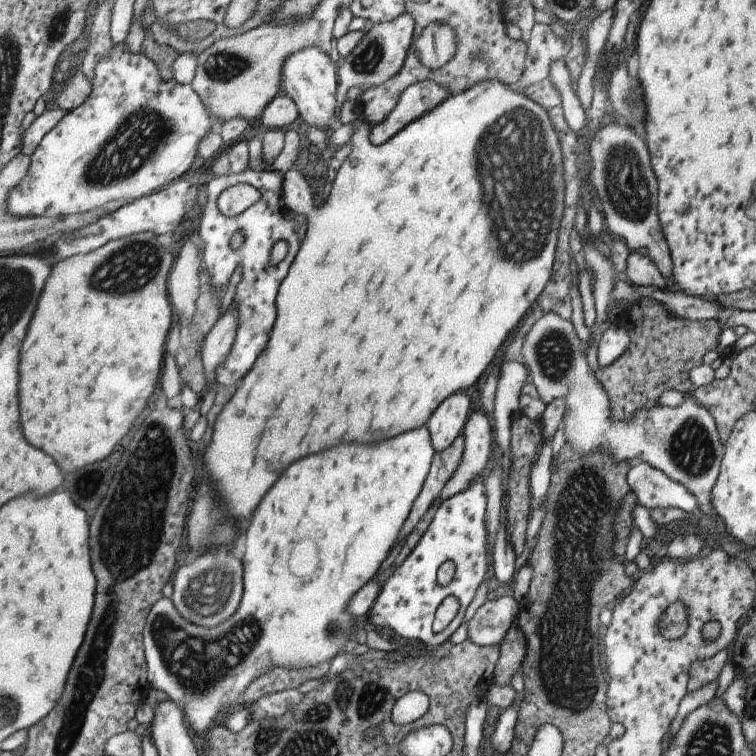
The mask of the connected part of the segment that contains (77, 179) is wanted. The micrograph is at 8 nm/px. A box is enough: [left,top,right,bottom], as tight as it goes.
[6,42,219,218]

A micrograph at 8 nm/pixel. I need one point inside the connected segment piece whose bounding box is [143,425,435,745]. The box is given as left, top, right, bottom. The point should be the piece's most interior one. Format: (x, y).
(324, 529)

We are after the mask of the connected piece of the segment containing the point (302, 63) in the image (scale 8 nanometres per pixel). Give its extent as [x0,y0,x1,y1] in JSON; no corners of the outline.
[282,47,341,128]

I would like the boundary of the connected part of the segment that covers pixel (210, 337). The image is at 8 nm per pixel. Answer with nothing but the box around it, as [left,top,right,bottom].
[202,300,238,383]

